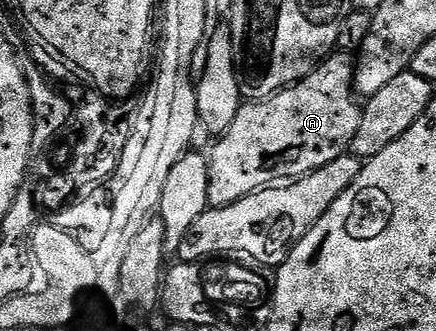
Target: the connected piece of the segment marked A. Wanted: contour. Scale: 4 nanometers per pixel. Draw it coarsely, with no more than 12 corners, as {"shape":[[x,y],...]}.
{"shape":[[355,59],[242,102],[208,152],[210,207],[310,175],[359,133]]}

